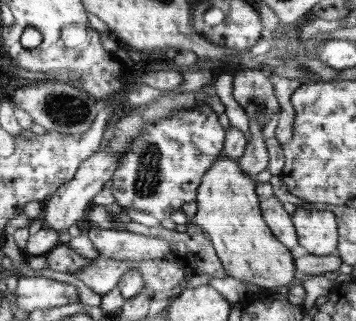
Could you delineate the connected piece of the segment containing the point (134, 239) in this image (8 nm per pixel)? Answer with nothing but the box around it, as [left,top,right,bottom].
[87,225,172,261]

